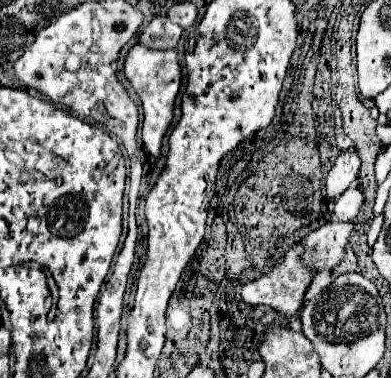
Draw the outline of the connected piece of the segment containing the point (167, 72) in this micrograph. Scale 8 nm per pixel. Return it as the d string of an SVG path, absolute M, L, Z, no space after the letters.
M135 45L127 53L125 59L125 77L133 85L135 93L139 95L143 103L143 145L149 149L153 157L159 157L161 151L161 139L165 131L171 125L173 119L173 105L175 97L181 87L181 65L175 49L159 51L159 49L147 49L145 45Z

